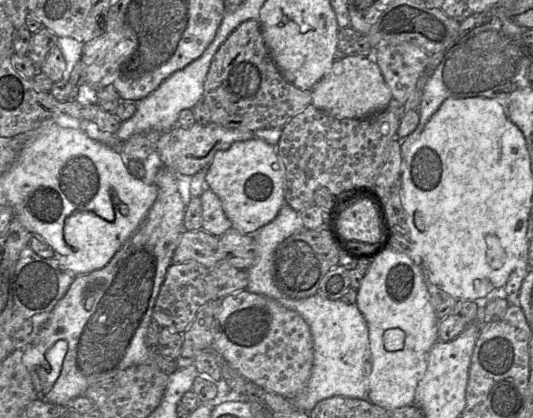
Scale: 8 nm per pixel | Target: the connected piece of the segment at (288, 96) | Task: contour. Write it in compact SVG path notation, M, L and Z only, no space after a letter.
M258 19L241 23L219 47L204 81L202 102L209 110L212 124L231 129L256 131L282 128L293 116L311 104L312 96L310 90L297 89L282 76L264 42Z

